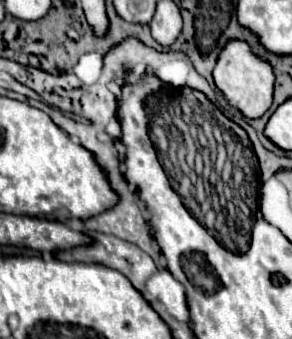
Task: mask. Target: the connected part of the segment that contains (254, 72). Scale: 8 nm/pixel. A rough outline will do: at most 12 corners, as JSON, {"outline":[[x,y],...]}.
{"outline":[[233,39],[213,79],[227,103],[259,119],[273,103],[273,69]]}

